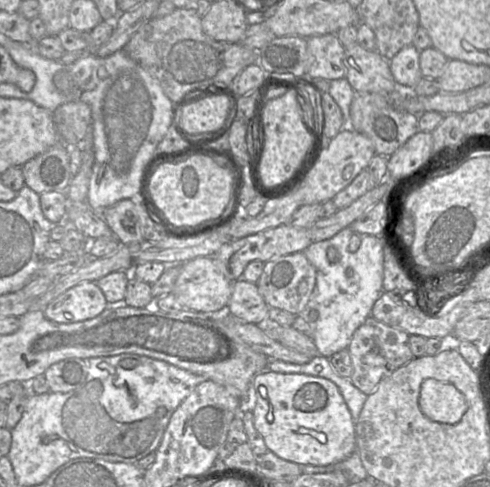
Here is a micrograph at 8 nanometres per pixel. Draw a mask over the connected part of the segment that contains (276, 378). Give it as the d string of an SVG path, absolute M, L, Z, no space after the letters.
M265 370L258 373L253 378L253 387L256 394L256 405L252 411L254 418L254 427L264 439L264 442L268 450L273 452L279 458L299 465L325 466L340 462L348 458L356 450L355 424L353 422L351 413L348 409L348 406L345 403L345 400L339 388L329 379L310 376L306 374L278 373L270 370Z

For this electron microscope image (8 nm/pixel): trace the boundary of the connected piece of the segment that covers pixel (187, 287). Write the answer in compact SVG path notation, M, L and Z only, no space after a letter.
M196 257L181 265L171 293L183 309L224 312L233 282L218 270L212 257Z

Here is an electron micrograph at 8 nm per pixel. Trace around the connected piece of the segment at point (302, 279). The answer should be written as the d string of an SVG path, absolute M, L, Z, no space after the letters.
M303 252L273 258L264 262L256 285L269 307L279 308L298 315L306 306L316 283L316 270Z

